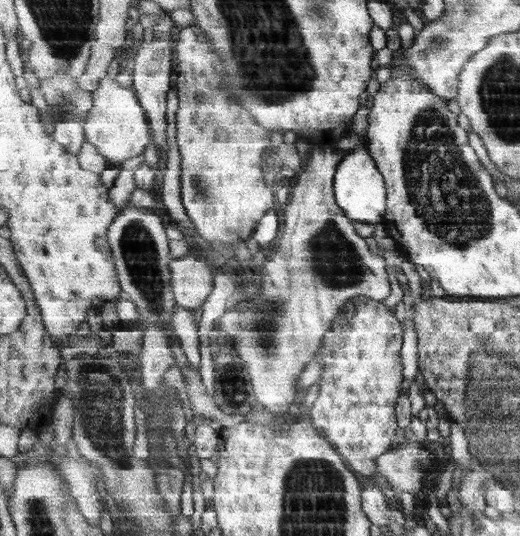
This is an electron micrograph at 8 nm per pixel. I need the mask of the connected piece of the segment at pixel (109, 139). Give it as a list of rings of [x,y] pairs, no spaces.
[[[109,77],[102,79],[99,89],[92,94],[94,106],[83,119],[86,141],[93,143],[99,153],[112,163],[122,164],[144,154],[152,144],[152,128],[136,91],[121,87],[113,77]]]

